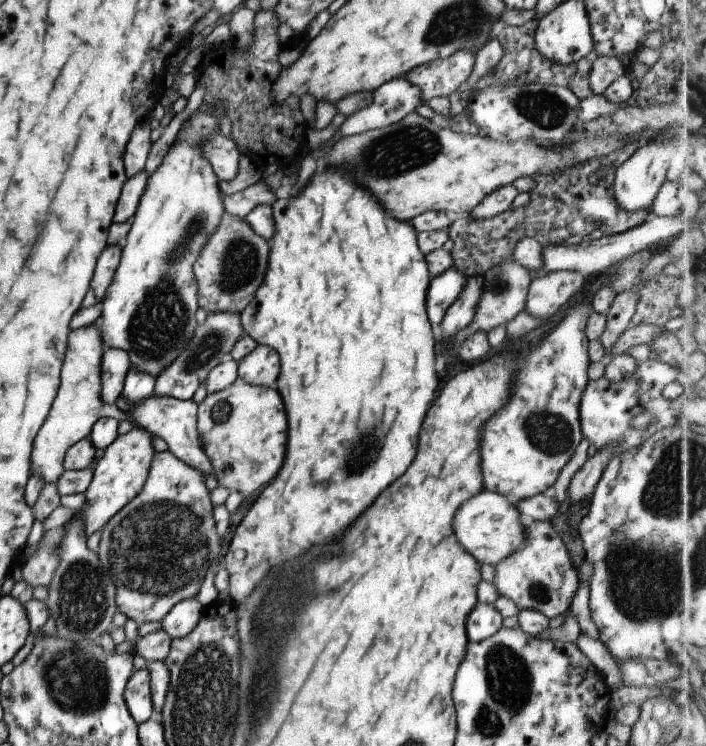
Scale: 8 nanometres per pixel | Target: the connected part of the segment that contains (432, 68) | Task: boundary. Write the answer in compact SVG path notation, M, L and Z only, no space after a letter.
M458 50L452 56L414 68L404 76L421 91L421 104L436 97L450 97L470 77L476 56L470 50Z

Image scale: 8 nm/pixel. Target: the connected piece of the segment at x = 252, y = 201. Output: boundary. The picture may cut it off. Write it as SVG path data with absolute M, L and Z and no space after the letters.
M263 180L233 195L223 192L221 194L222 205L226 212L242 219L245 219L256 206L272 204L276 199L275 193Z

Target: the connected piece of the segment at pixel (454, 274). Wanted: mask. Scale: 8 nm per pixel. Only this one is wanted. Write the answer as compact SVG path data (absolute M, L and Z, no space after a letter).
M454 265L443 274L432 277L426 296L426 310L428 319L432 322L432 329L436 332L436 340L440 341L439 329L448 308L461 296L467 284L467 277Z

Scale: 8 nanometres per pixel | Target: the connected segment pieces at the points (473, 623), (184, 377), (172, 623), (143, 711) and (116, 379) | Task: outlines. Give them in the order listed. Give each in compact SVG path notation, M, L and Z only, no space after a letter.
M480 603L470 612L466 620L466 632L472 642L481 642L503 628L503 618L493 604Z
M212 312L204 324L195 329L189 346L178 356L178 361L165 369L155 380L154 395L175 400L191 400L207 375L229 356L236 342L244 336L240 312Z
M195 597L182 600L168 612L165 620L162 620L163 630L172 639L187 636L202 619L203 610Z
M147 668L136 670L130 676L125 687L124 699L137 726L145 724L150 718L155 717Z
M107 348L102 358L102 400L104 404L115 404L123 392L123 385L130 370L129 352L122 348Z

